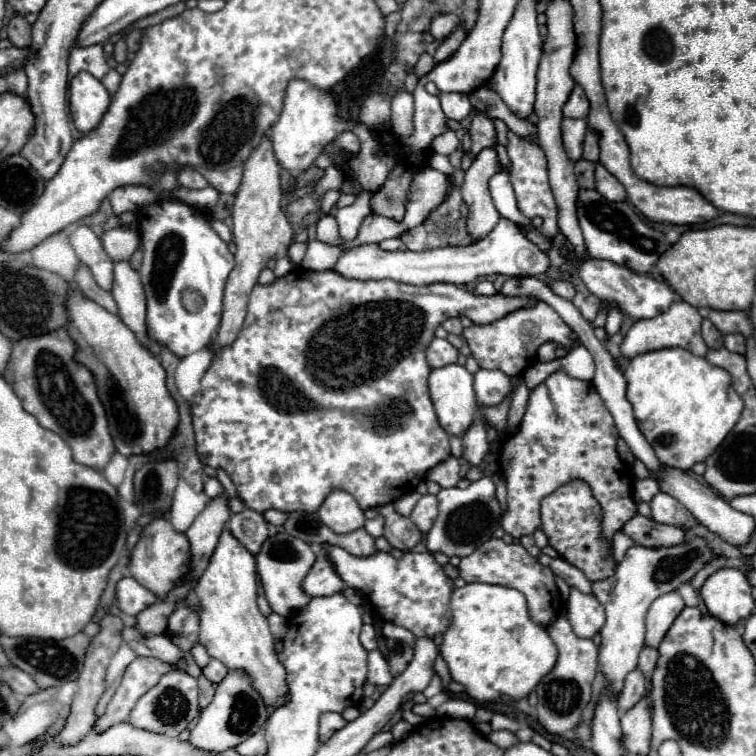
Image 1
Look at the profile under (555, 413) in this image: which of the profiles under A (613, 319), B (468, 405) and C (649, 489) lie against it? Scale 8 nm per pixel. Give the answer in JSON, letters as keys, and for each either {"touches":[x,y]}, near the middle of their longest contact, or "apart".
{"A":"apart","B":"apart","C":{"touches":[631,491]}}

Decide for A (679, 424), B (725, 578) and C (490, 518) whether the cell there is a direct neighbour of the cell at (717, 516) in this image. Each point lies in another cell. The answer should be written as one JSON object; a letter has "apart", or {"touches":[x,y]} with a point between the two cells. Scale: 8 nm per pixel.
{"A":{"touches":[676,468]},"B":"apart","C":"apart"}

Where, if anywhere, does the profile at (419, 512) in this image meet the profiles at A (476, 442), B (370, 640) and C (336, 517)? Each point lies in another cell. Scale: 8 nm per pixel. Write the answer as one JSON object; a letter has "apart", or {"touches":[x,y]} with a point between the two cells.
{"A":"apart","B":"apart","C":"apart"}

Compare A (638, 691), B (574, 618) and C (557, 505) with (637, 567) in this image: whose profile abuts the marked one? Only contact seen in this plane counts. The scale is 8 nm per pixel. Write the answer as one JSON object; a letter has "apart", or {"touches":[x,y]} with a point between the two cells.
{"A":{"touches":[625,678]},"B":{"touches":[603,609]},"C":{"touches":[607,577]}}

